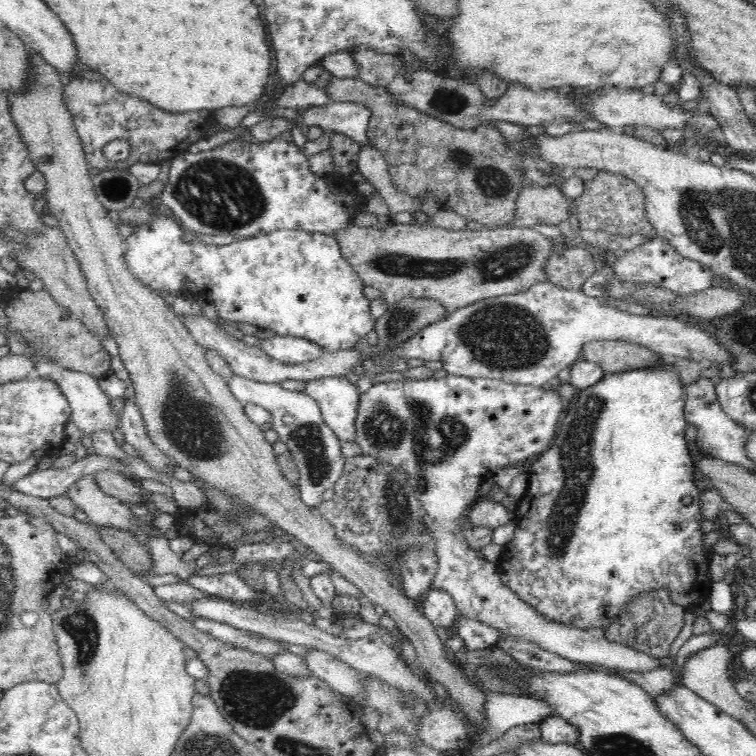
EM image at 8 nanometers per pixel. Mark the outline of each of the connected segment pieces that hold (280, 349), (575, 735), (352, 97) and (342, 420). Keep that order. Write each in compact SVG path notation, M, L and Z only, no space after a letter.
M277 334L273 338L263 340L259 347L272 356L272 359L292 365L308 363L328 353L328 349L324 349L324 346L316 344L315 341L290 335Z
M555 713L540 721L541 741L548 745L565 744L576 746L580 740L581 728L569 718Z
M328 75L324 78L324 86L322 89L326 91L326 95L328 95L328 99L330 99L330 103L333 102L357 102L371 108L372 111L372 120L370 120L370 124L367 130L367 137L369 138L369 142L372 146L376 147L386 159L386 162L389 167L389 173L396 188L399 188L402 192L405 192L407 195L416 197L418 201L420 201L420 197L424 198L432 198L432 200L436 200L436 204L438 204L439 208L442 210L452 210L460 216L466 218L466 220L470 222L478 222L478 224L482 224L482 226L492 227L492 228L502 228L508 227L512 228L514 226L514 220L516 220L516 207L517 200L519 199L520 193L528 187L534 186L532 184L532 180L527 177L528 168L530 166L530 162L527 161L523 157L523 153L518 149L518 147L514 147L514 144L510 144L502 132L496 128L496 126L492 126L492 122L484 122L480 123L479 126L474 128L458 128L452 125L448 121L440 120L438 118L433 118L432 116L427 116L422 112L417 112L416 109L400 106L398 103L392 103L390 101L390 97L388 97L388 91L386 91L386 87L374 86L368 82L364 82L360 78L338 78L333 75Z
M346 378L314 380L304 387L318 401L324 422L341 441L356 442L360 393Z

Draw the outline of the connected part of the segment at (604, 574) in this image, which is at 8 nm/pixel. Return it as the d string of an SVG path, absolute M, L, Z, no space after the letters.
M668 367L667 370L670 371L630 371L620 376L606 375L604 376L604 380L600 380L599 384L582 391L578 401L574 405L569 406L568 410L566 410L566 416L564 416L564 420L562 420L559 433L555 436L551 444L552 446L547 451L536 456L536 459L531 462L532 464L530 464L530 466L528 465L525 469L525 472L528 474L527 491L523 494L523 497L518 500L518 504L514 510L514 522L516 526L512 539L505 545L502 554L500 554L500 558L496 560L496 578L500 586L508 588L521 603L524 603L524 606L528 607L528 610L536 611L536 615L540 615L540 619L544 619L545 622L556 623L556 626L574 627L576 630L586 631L586 633L592 635L602 634L606 636L606 632L610 627L615 626L618 622L622 622L624 614L630 611L632 603L635 603L636 600L646 599L647 596L650 596L652 592L659 590L659 588L669 588L670 591L672 591L672 606L680 607L685 611L692 611L698 608L700 603L710 597L713 585L712 576L710 575L710 557L714 551L710 552L706 550L706 546L704 546L704 536L706 536L706 534L702 532L702 528L700 527L700 522L703 520L703 515L700 511L700 496L702 492L700 492L698 486L696 486L696 474L694 474L697 467L696 451L694 446L686 441L684 437L687 420L685 419L683 411L685 399L683 397L682 386L678 383L671 367Z

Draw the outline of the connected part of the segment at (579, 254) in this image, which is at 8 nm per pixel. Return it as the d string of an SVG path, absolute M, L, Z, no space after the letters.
M574 241L574 245L570 248L552 254L552 258L546 262L546 272L548 272L550 283L559 285L567 290L580 291L586 280L596 272L596 268L594 267L592 254L586 250L586 244Z

